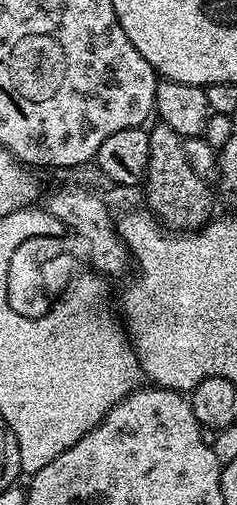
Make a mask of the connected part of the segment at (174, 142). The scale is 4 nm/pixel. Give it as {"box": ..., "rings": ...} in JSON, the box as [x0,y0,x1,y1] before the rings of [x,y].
{"box":[143,121,215,233],"rings":[[[160,121],[154,122],[154,124],[154,127],[148,128],[149,160],[147,161],[147,173],[143,184],[143,192],[145,191],[144,206],[157,216],[157,221],[162,227],[174,233],[200,231],[215,215],[215,211],[213,211],[214,188],[212,191],[206,179],[199,177],[199,173],[195,173],[195,169],[191,169],[191,165],[187,161],[187,153],[183,153],[181,148],[183,140],[180,135],[175,133],[175,129],[169,128],[166,123]]]}

